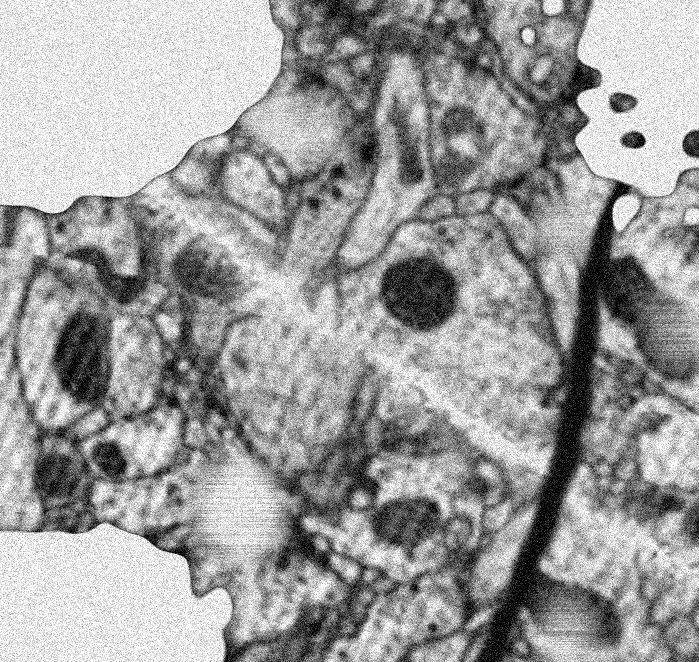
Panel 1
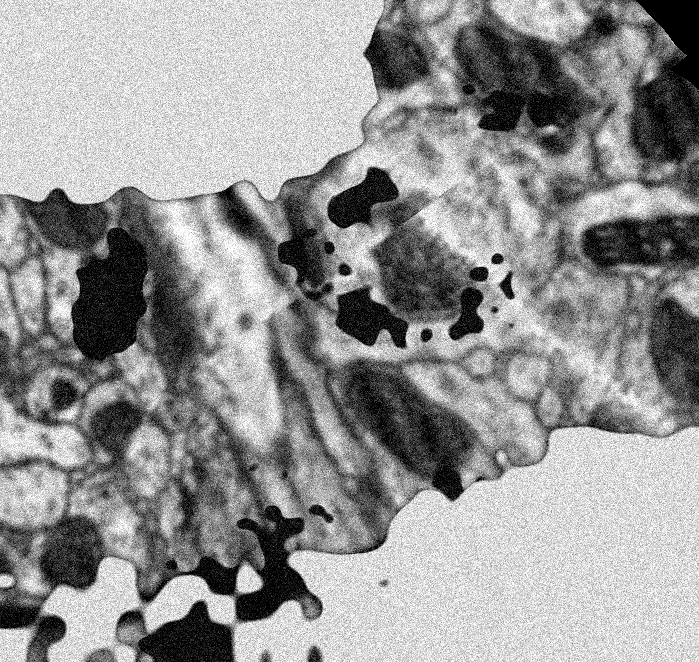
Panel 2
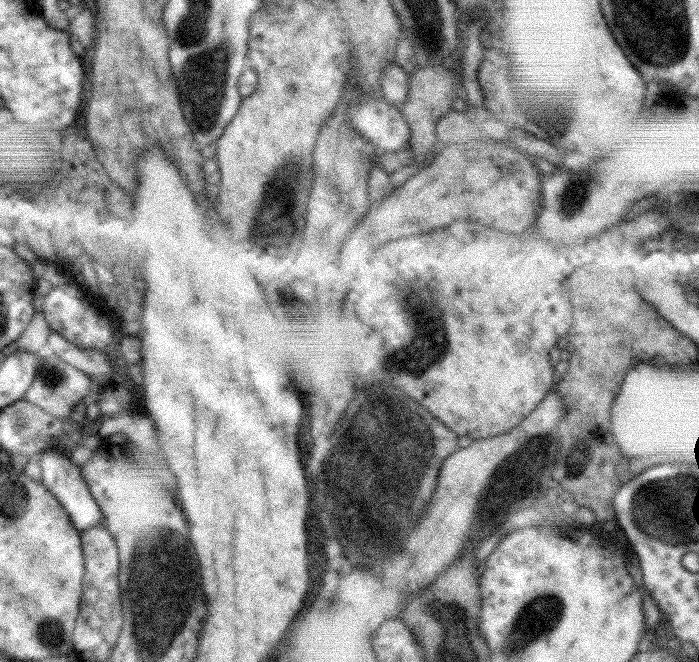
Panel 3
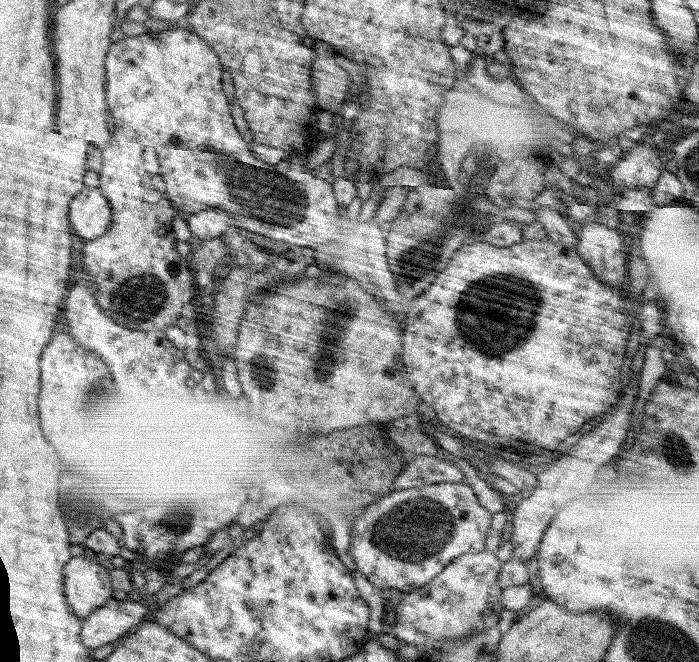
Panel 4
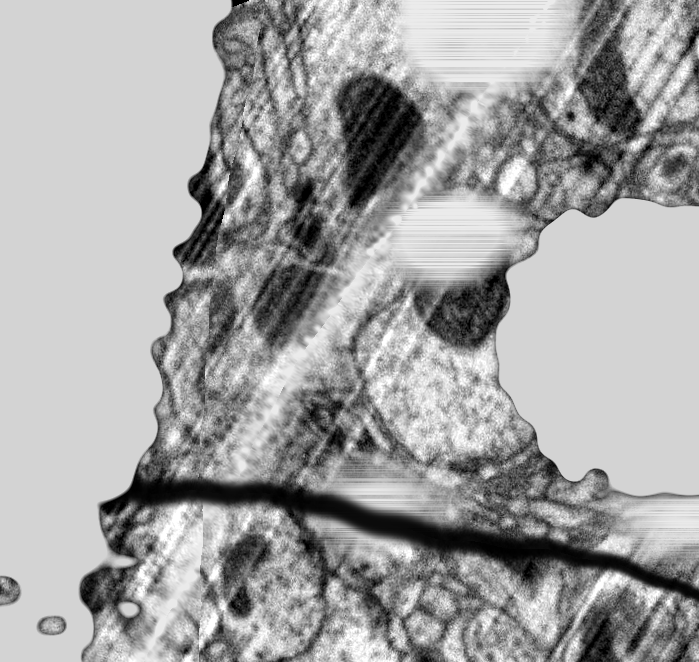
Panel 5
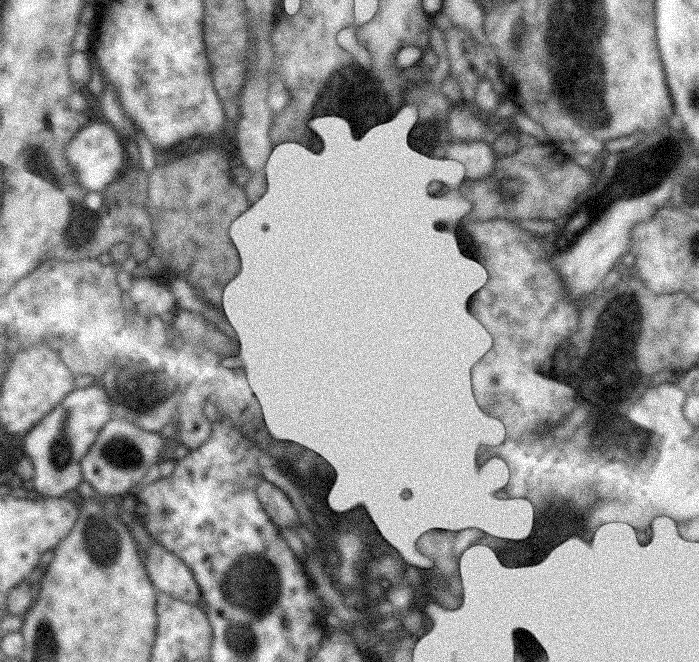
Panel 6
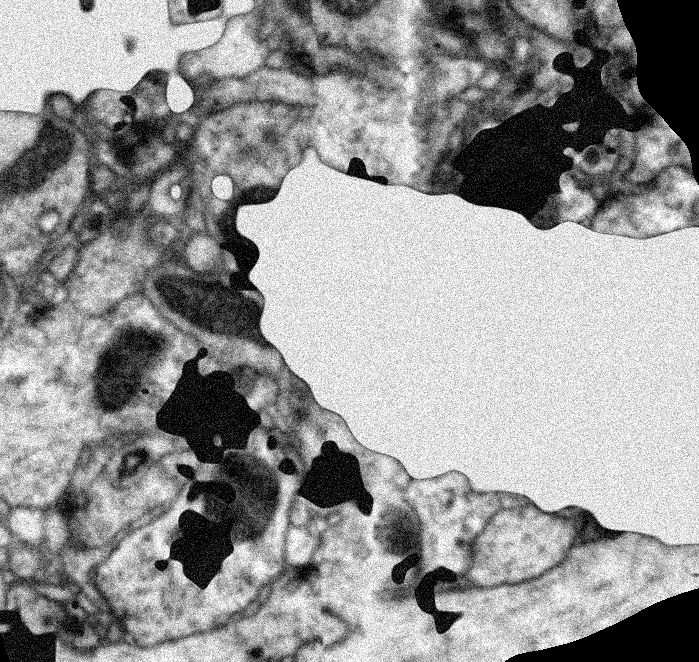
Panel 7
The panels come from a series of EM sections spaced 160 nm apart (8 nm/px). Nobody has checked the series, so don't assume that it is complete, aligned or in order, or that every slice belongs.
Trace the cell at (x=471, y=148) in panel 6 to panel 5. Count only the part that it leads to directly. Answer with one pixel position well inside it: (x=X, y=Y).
(x=516, y=181)

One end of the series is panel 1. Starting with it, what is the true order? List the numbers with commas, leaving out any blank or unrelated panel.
1, 4, 7, 5, 6, 2, 3

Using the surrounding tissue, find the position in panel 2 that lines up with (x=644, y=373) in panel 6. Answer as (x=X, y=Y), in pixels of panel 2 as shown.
(x=558, y=59)

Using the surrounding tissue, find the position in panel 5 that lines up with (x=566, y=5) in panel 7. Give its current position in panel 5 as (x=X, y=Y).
(x=508, y=581)

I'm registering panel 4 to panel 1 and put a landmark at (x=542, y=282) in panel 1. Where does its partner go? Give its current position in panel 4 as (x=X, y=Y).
(x=600, y=307)

